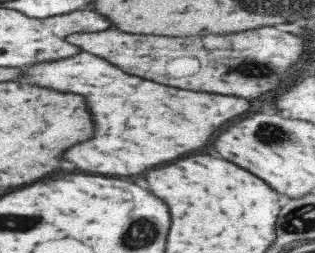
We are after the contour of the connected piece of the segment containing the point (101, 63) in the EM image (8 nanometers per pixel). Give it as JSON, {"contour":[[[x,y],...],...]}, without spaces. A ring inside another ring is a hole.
{"contour":[[[92,53],[34,65],[22,79],[32,79],[32,85],[50,87],[60,93],[70,91],[86,97],[88,109],[94,117],[94,139],[70,147],[64,159],[76,163],[82,171],[102,175],[136,175],[152,169],[154,165],[200,151],[214,139],[214,133],[222,125],[240,119],[240,113],[250,113],[250,103],[240,97],[192,93],[186,89],[158,85],[154,81],[128,75]]]}

